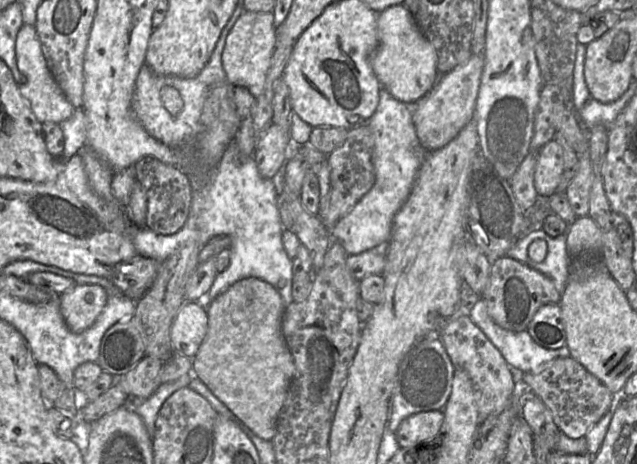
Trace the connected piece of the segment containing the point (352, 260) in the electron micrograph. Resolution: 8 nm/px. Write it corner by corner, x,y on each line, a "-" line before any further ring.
388,243
378,246
356,255
348,255
346,266
351,276
360,281
372,274
382,274
387,258

